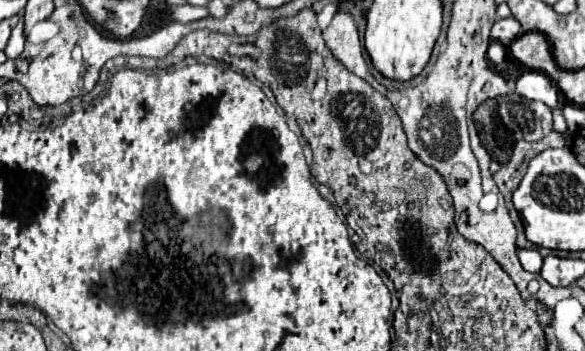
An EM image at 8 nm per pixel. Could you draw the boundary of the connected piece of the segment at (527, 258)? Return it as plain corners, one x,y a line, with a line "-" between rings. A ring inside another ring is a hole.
519,249
519,261
523,265
523,269
527,271
541,271
543,265
543,257
539,255
537,249

